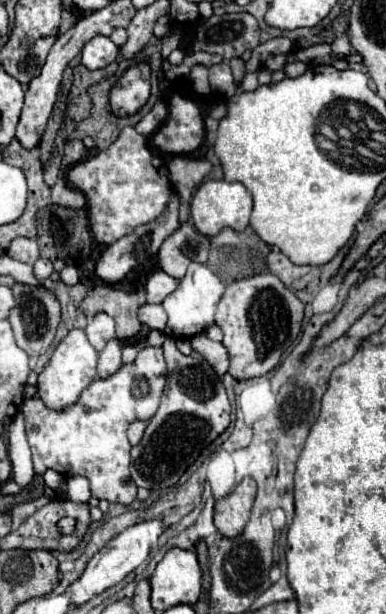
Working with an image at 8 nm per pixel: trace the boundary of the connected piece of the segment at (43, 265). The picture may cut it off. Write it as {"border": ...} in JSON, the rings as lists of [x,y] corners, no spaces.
{"border":[[[38,258],[36,264],[34,264],[34,274],[36,274],[38,280],[48,278],[52,274],[52,270],[54,270],[54,262],[48,260],[48,258]]]}

